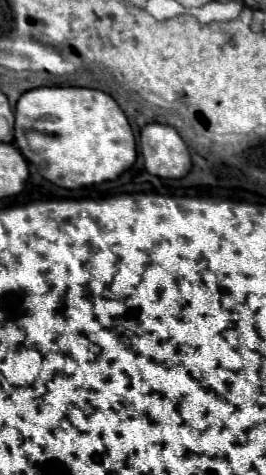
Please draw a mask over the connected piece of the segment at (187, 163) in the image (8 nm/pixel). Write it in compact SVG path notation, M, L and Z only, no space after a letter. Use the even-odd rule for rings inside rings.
M148 123L140 133L140 149L150 175L180 179L192 167L186 143L170 125Z

